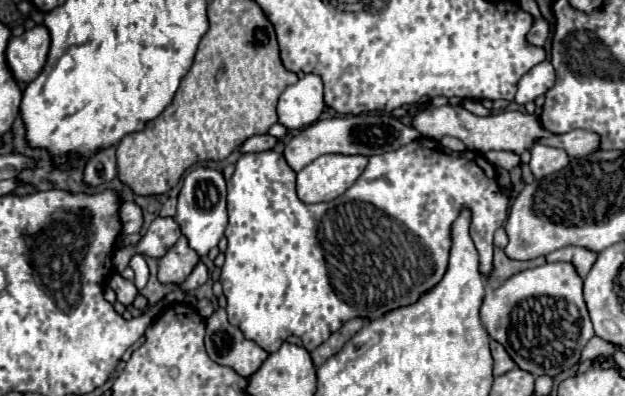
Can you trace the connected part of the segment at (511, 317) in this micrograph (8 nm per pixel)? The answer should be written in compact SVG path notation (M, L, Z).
M547 262L515 274L497 290L487 290L481 322L489 336L505 346L515 364L533 376L549 374L555 378L571 370L595 334L583 300L583 278L571 262Z

